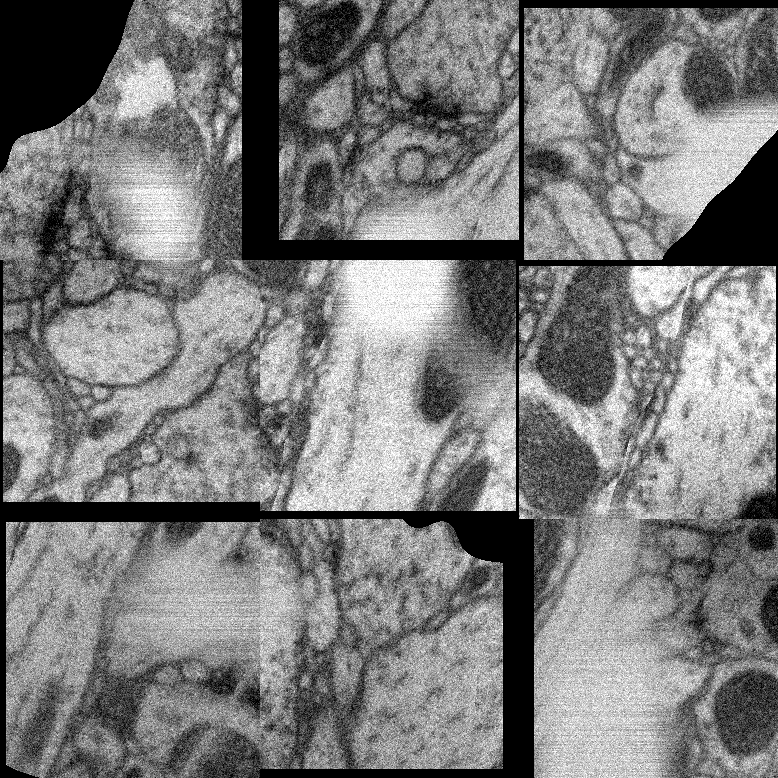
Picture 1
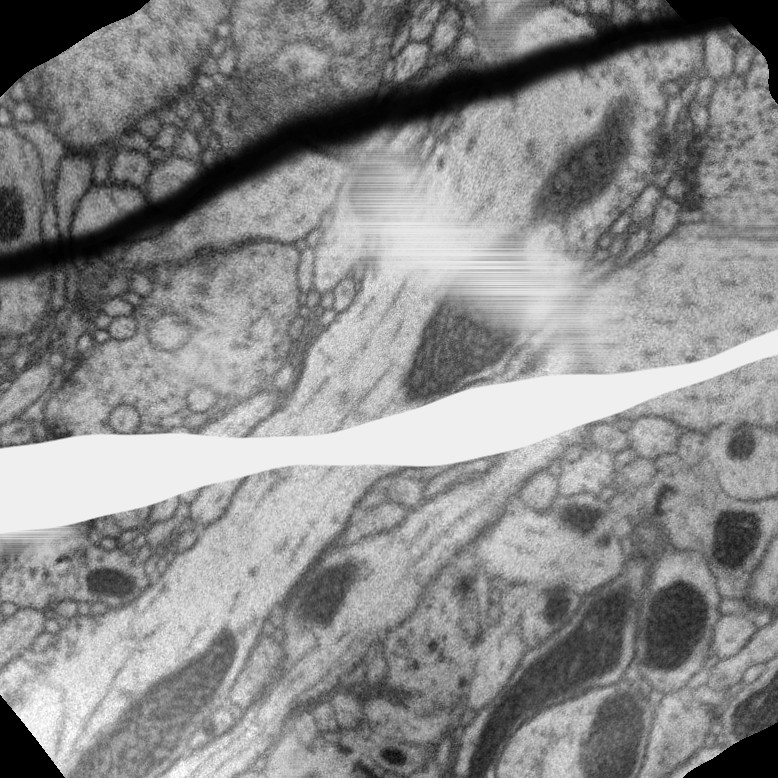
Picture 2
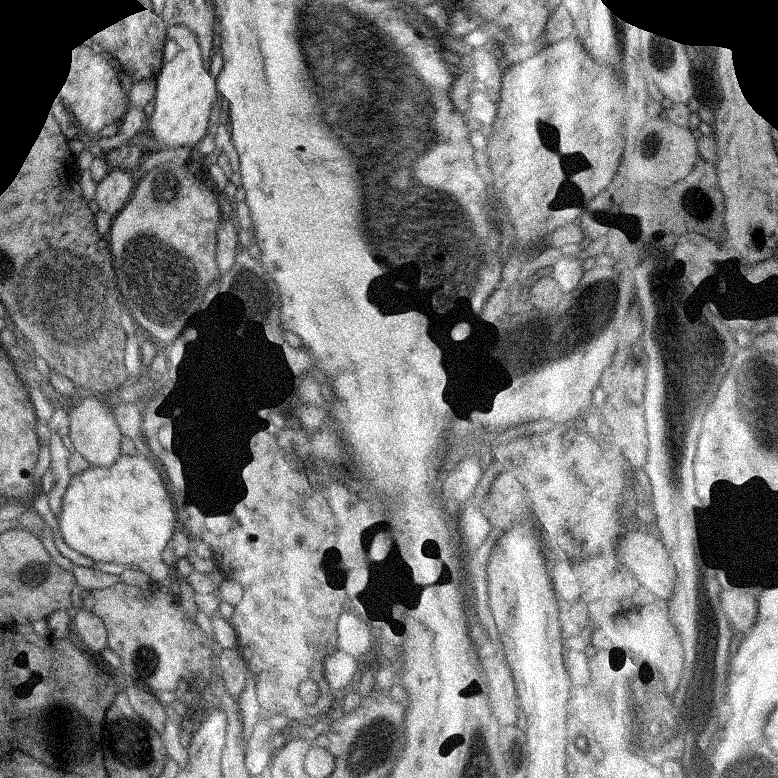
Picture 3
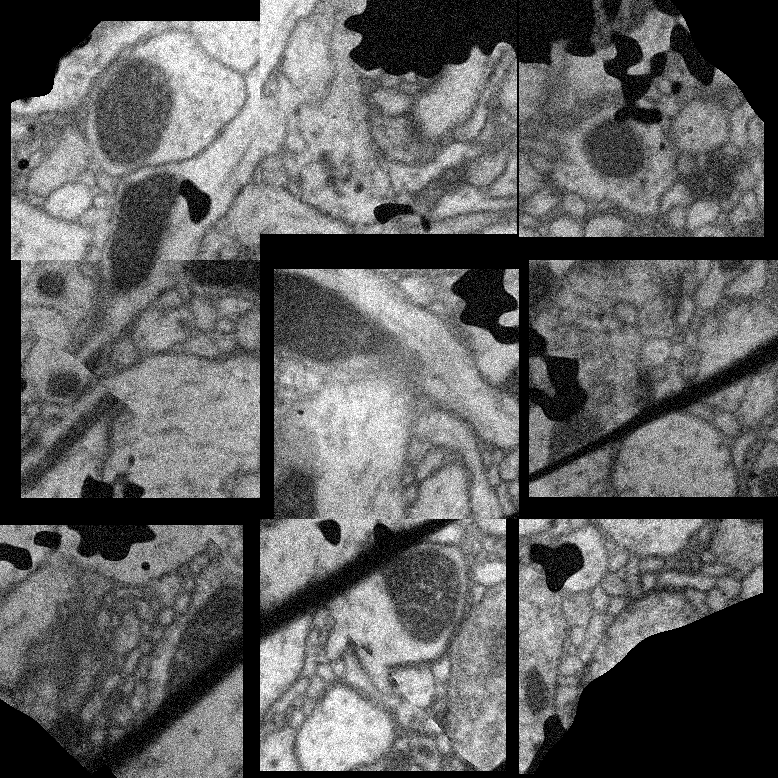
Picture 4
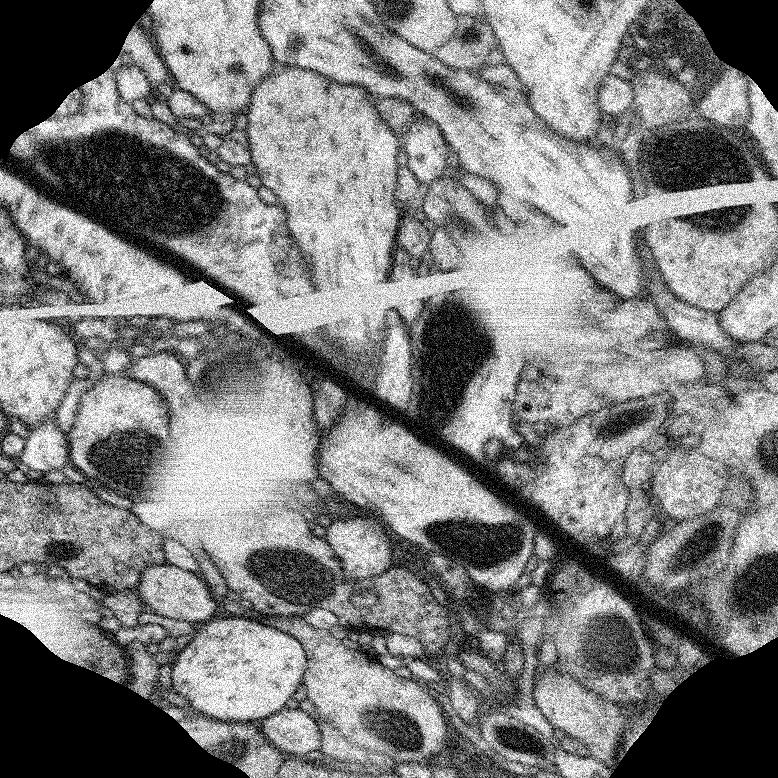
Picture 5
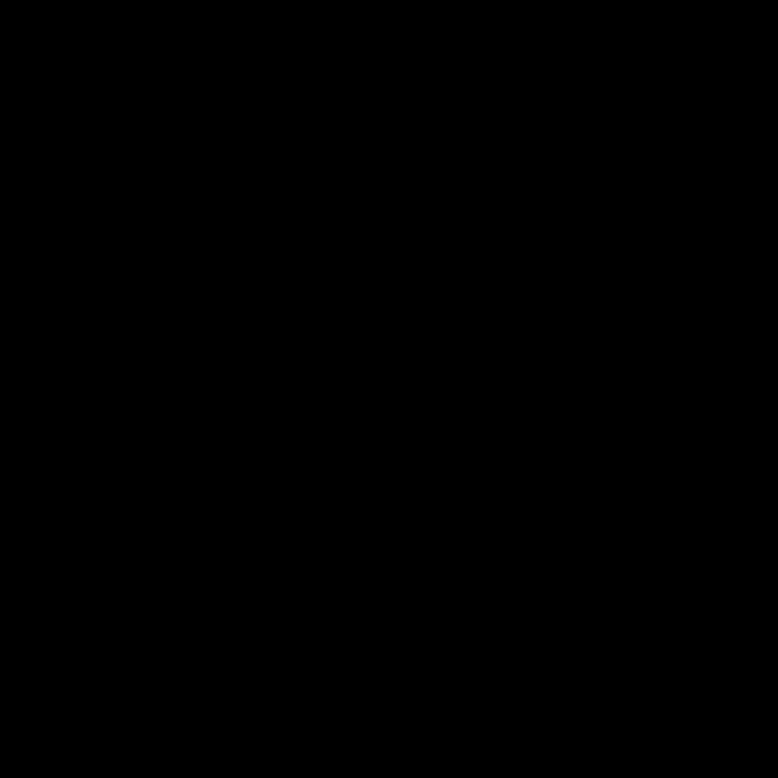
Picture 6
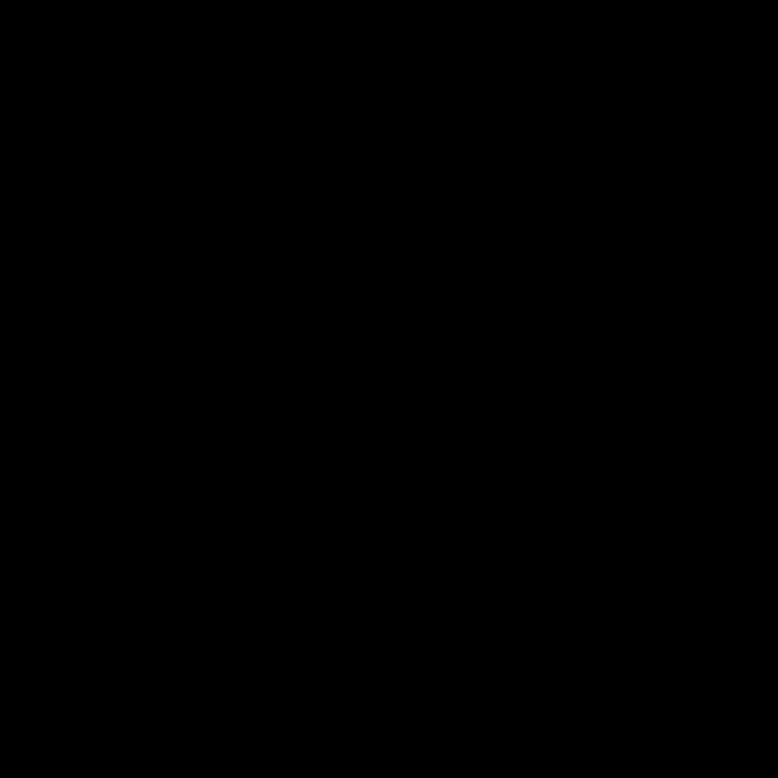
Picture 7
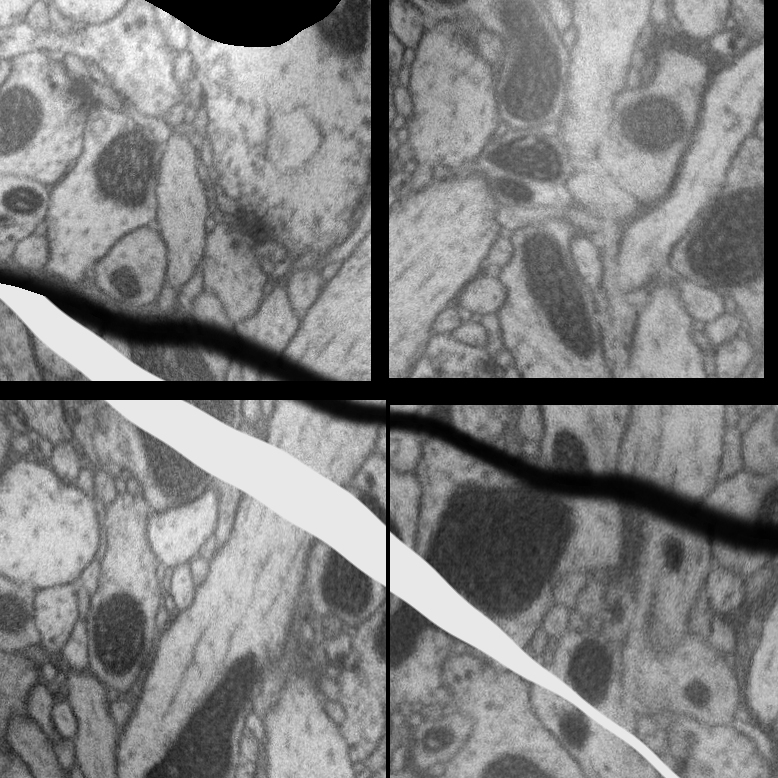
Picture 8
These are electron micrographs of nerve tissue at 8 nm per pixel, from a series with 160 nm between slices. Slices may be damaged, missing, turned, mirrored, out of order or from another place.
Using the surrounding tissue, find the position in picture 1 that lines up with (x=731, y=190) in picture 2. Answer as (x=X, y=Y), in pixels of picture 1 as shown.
(x=394, y=592)

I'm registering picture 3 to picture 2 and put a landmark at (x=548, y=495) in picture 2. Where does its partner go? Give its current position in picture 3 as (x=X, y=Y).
(x=572, y=301)

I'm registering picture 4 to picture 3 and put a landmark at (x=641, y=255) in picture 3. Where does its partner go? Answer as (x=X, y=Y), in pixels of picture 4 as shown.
(x=135, y=275)

